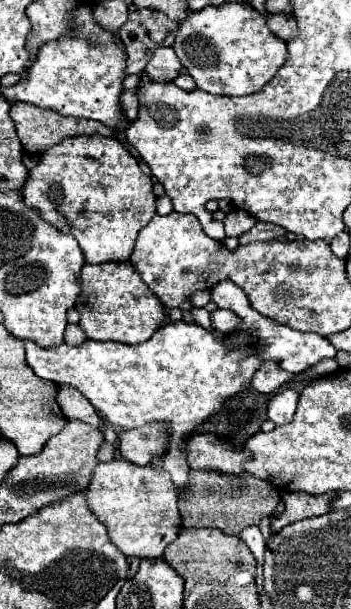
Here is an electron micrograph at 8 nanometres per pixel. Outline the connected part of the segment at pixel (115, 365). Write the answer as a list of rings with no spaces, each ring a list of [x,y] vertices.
[[[222,281],[214,293],[232,295],[232,311],[240,317],[234,335],[248,335],[246,345],[232,349],[224,339],[218,339],[200,325],[186,325],[184,321],[166,323],[148,341],[140,345],[124,345],[114,341],[84,341],[78,347],[66,343],[56,347],[40,347],[26,341],[28,365],[40,379],[56,385],[78,389],[98,411],[98,415],[120,429],[136,429],[148,423],[168,423],[172,429],[168,449],[162,457],[154,457],[152,467],[164,469],[172,475],[172,483],[182,495],[188,487],[186,439],[192,431],[218,413],[226,399],[250,387],[254,373],[264,361],[276,361],[288,373],[302,373],[322,359],[335,357],[334,345],[316,333],[294,331],[272,321],[252,309],[246,293],[232,281]]]

